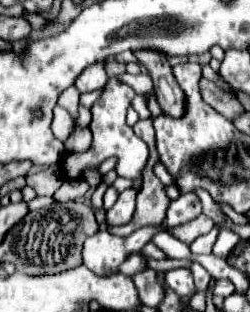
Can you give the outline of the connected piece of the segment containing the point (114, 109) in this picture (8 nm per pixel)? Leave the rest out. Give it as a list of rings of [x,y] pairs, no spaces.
[[[109,78],[109,84],[107,88],[103,90],[101,98],[91,106],[91,114],[93,114],[93,120],[91,120],[91,130],[93,130],[93,144],[87,152],[83,154],[67,154],[61,162],[63,162],[63,170],[69,172],[75,172],[75,170],[81,170],[81,178],[91,186],[91,188],[97,188],[101,184],[101,172],[99,172],[99,164],[111,156],[127,156],[129,152],[135,152],[141,154],[139,150],[143,150],[143,158],[145,158],[145,164],[147,164],[147,158],[149,158],[149,148],[147,144],[127,126],[125,122],[125,116],[127,116],[127,108],[131,104],[135,96],[135,90],[123,82],[119,82],[117,78]]]

